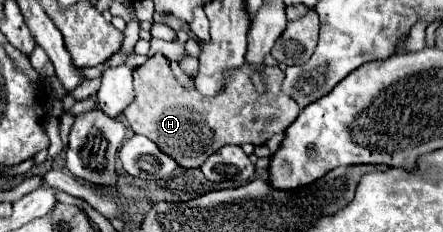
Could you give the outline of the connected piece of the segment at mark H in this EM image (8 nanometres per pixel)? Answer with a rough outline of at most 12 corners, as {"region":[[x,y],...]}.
{"region":[[160,53],[134,69],[124,117],[180,167],[222,145],[264,145],[300,107],[268,67],[202,97]]}

